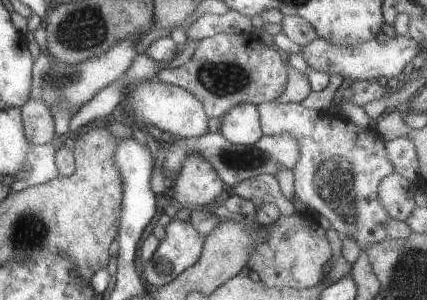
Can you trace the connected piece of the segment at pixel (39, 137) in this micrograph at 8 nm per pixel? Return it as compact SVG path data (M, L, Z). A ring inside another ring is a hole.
M29 100L22 104L23 122L25 123L25 135L35 145L46 145L56 142L54 118L44 102Z

